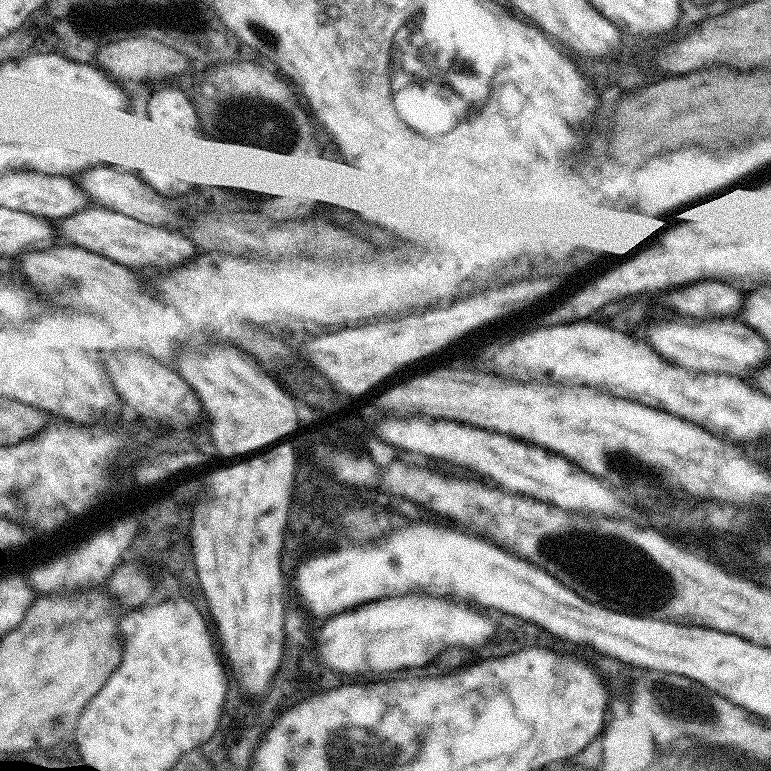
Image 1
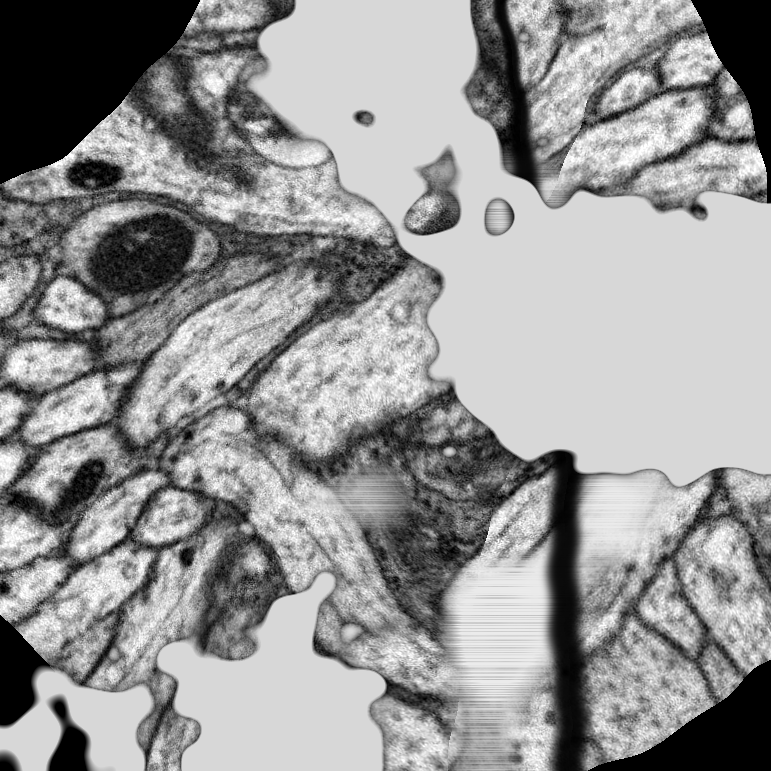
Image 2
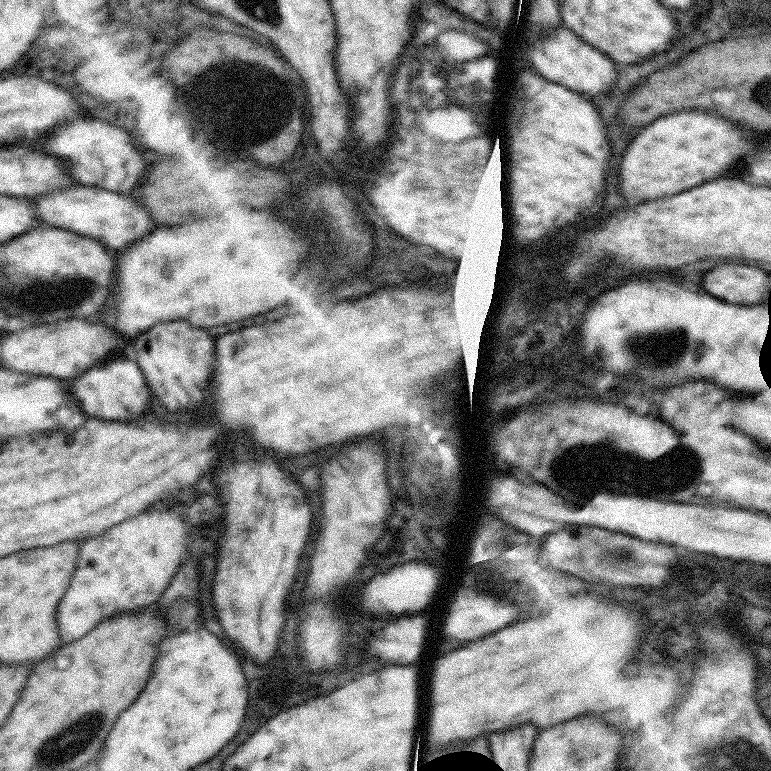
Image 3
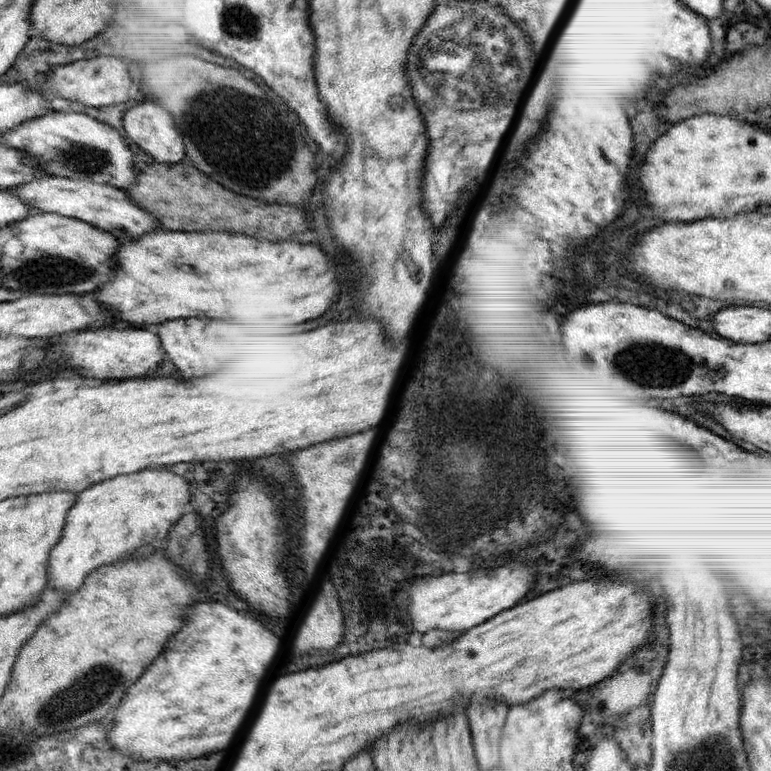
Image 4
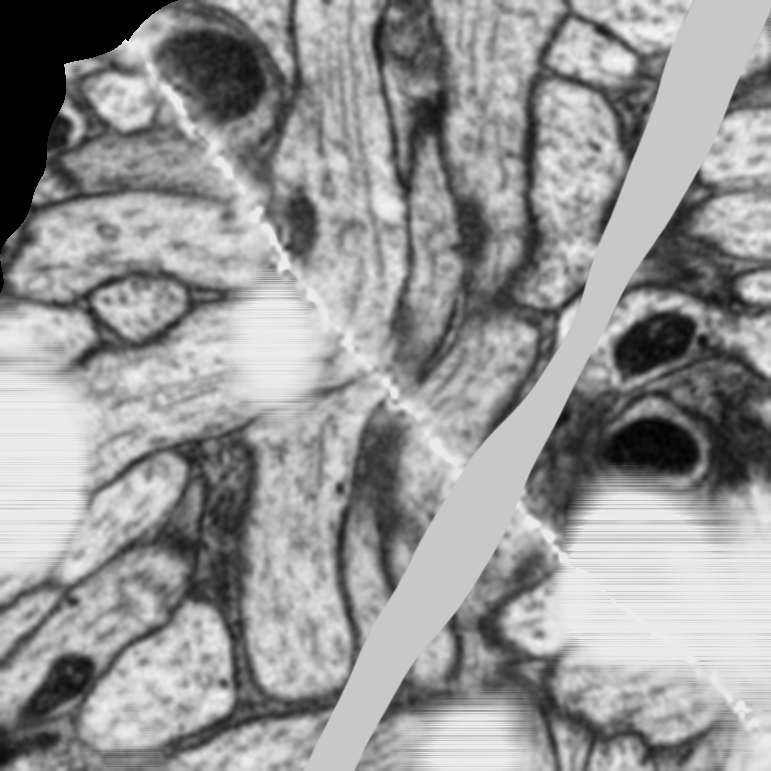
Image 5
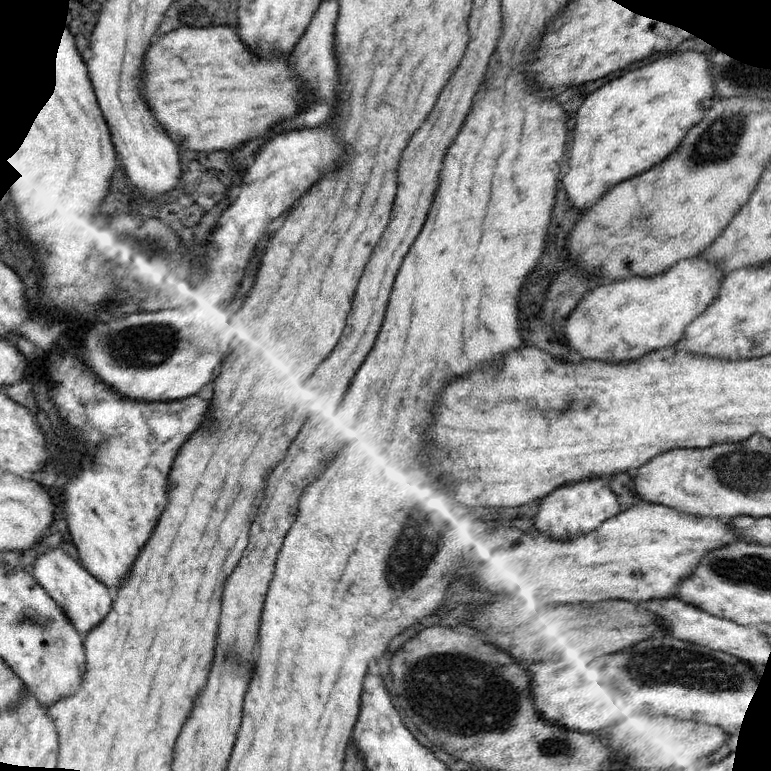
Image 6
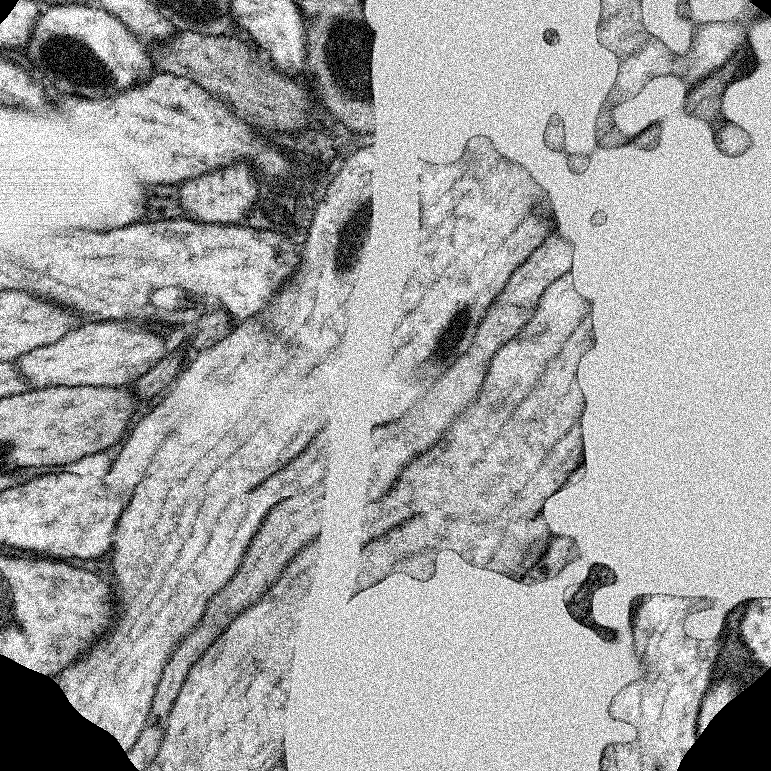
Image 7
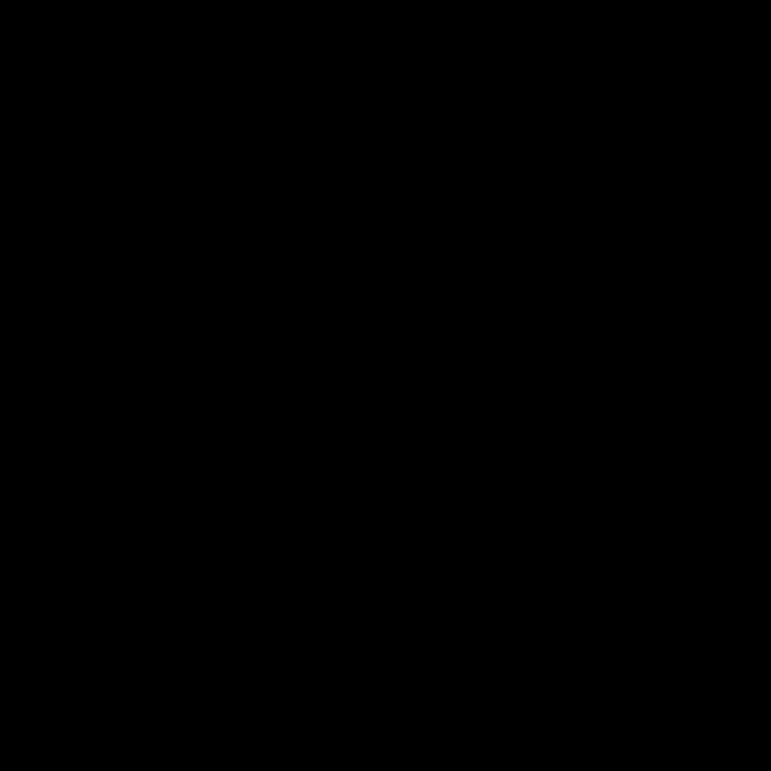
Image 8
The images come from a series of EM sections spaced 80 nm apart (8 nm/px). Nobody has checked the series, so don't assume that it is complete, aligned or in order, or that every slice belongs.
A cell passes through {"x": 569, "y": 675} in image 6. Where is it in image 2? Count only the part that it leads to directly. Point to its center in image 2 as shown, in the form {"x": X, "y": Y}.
{"x": 67, "y": 304}

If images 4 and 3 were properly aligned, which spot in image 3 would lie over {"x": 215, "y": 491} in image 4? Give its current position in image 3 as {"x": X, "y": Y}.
{"x": 231, "y": 517}

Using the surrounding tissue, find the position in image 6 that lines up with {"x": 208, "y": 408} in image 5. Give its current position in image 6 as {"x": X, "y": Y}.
{"x": 539, "y": 383}

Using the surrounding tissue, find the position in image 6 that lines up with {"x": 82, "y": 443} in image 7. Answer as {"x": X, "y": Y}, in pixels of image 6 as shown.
{"x": 600, "y": 219}

